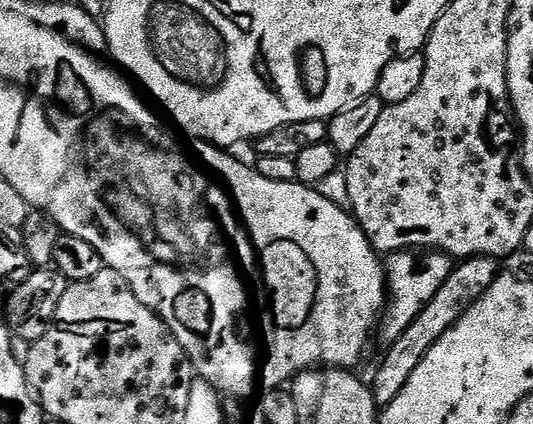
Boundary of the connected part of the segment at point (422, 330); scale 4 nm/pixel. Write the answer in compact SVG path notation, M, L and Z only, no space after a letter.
M472 256L452 267L449 278L445 278L445 286L441 286L441 290L433 294L433 302L429 302L429 306L425 306L425 310L421 310L421 314L413 318L413 326L409 326L409 330L405 330L405 334L401 334L401 338L397 338L397 342L386 349L387 357L383 360L383 366L376 372L375 380L373 379L376 405L391 404L393 398L397 398L401 390L405 390L405 382L413 378L413 370L421 366L425 354L429 354L441 334L453 327L469 310L469 306L480 300L485 290L489 290L489 286L493 286L493 282L501 274L499 264L500 261L494 256Z

